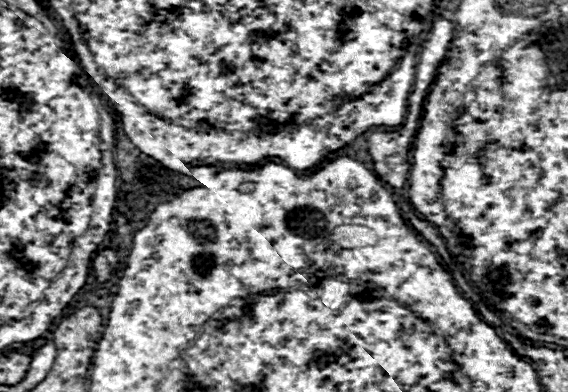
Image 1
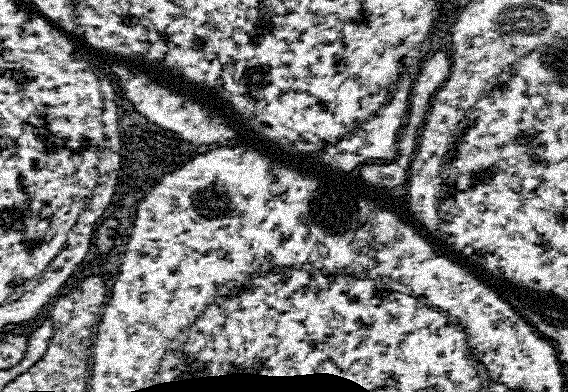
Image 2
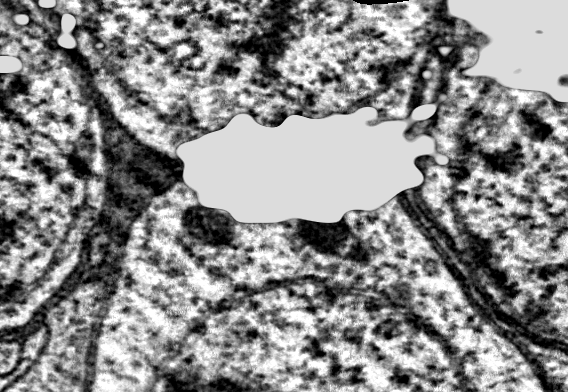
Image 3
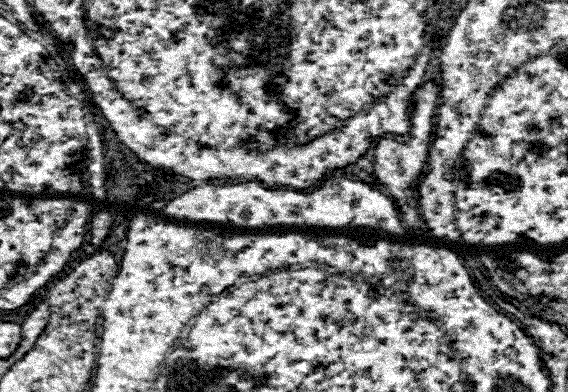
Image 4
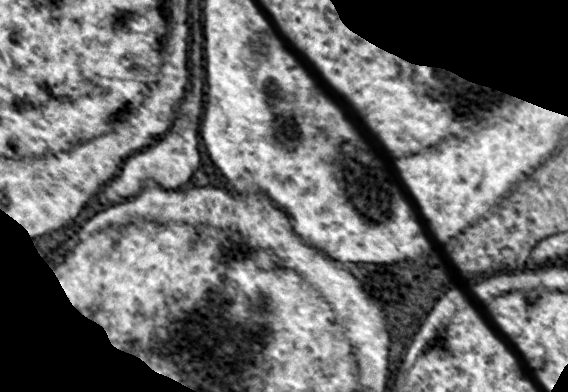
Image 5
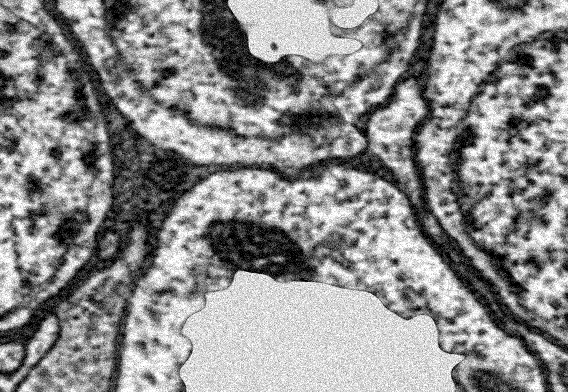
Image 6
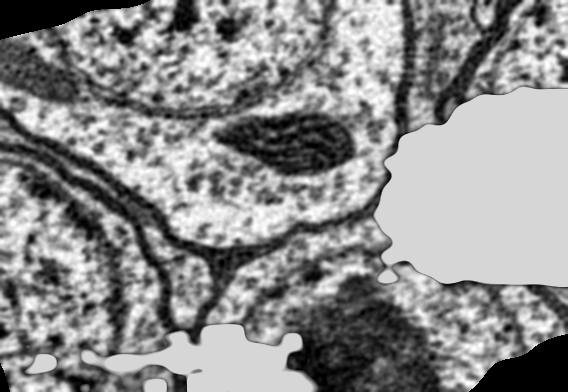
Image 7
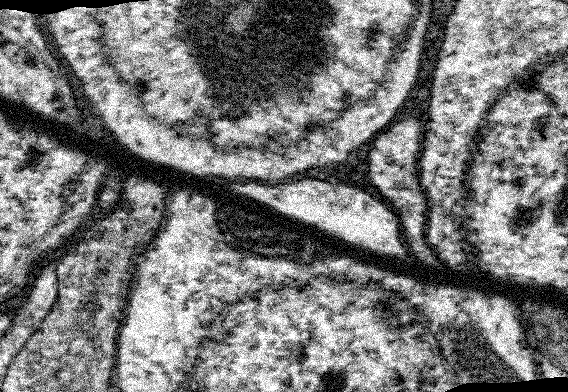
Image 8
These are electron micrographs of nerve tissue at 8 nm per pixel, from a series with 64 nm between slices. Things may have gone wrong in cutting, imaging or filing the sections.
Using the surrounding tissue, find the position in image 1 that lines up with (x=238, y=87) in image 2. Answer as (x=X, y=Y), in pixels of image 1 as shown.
(x=247, y=50)

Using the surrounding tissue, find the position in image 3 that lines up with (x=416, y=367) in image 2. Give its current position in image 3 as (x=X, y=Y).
(x=408, y=381)

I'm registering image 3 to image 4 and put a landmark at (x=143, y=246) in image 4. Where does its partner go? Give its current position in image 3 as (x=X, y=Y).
(x=142, y=262)

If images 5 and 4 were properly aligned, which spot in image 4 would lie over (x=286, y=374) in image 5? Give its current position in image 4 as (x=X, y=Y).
(x=179, y=56)

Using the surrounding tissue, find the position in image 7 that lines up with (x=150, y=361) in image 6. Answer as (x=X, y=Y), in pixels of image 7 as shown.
(x=376, y=6)

